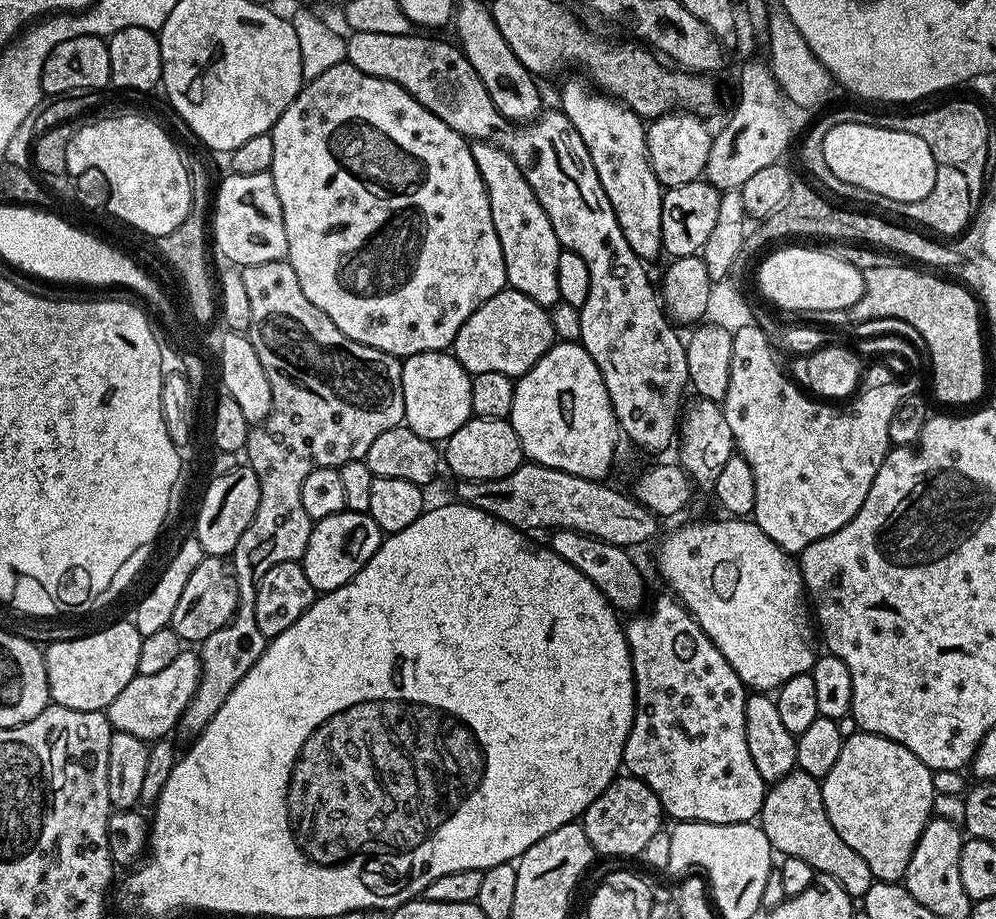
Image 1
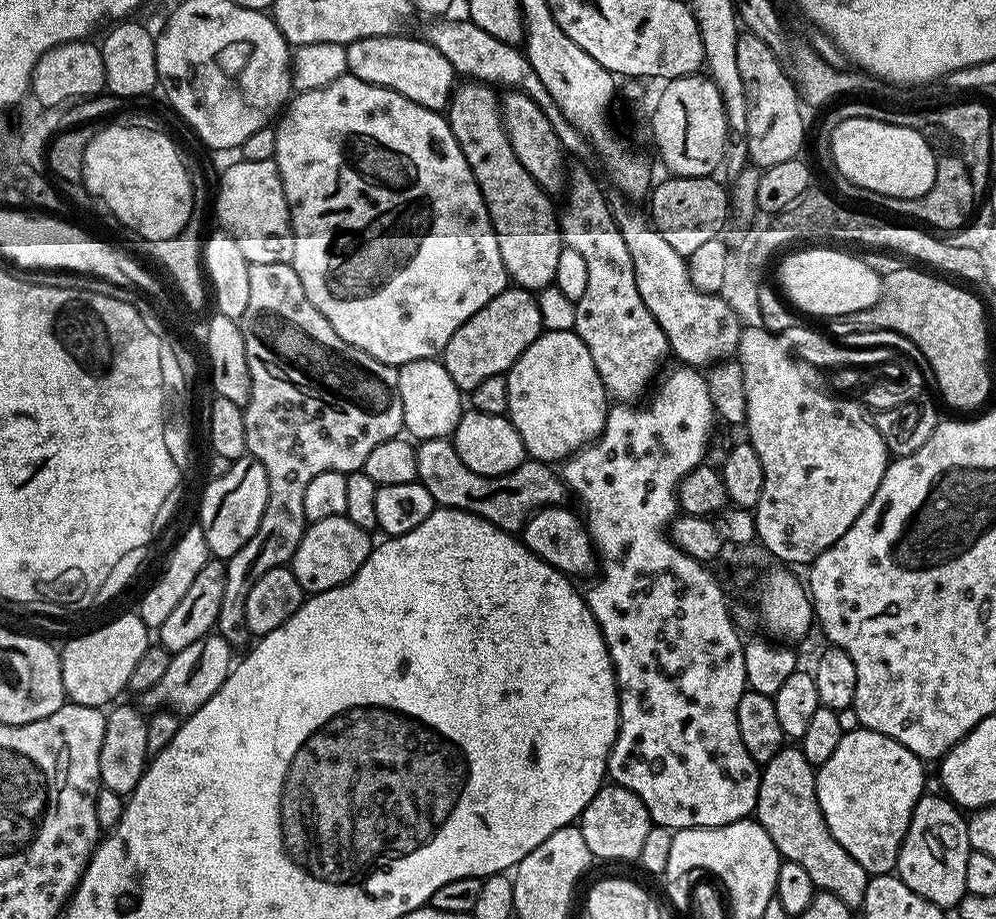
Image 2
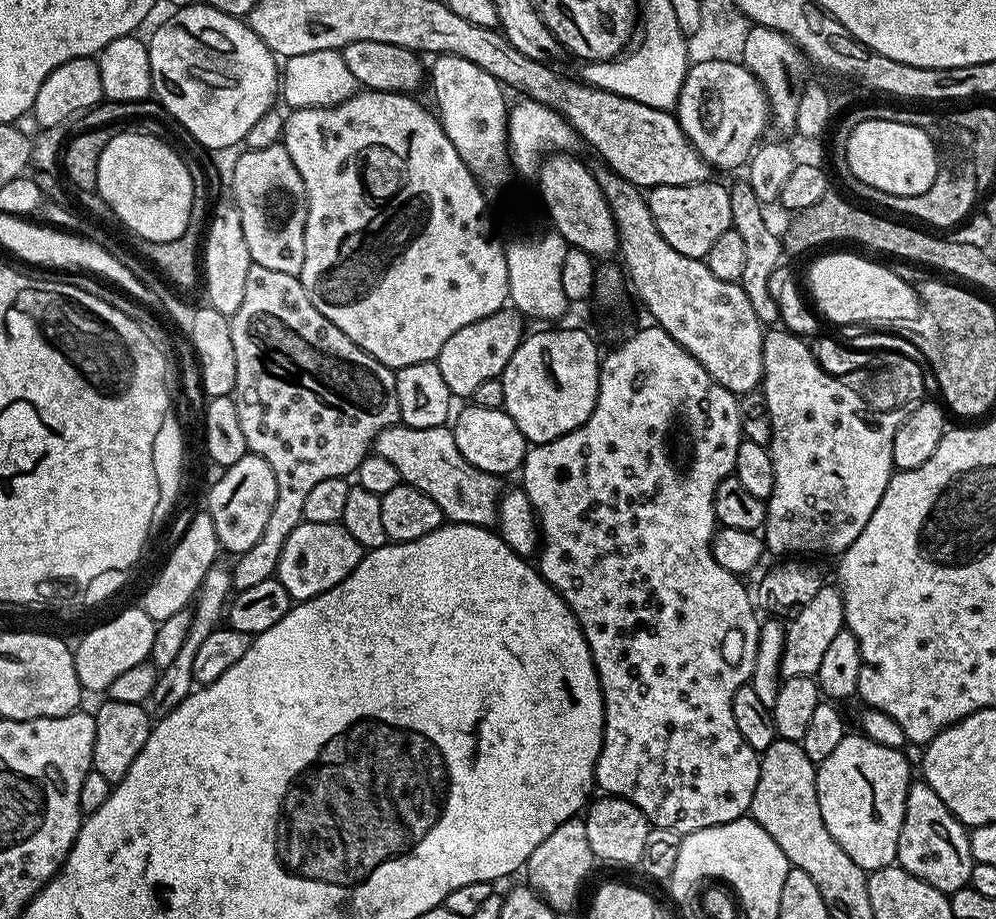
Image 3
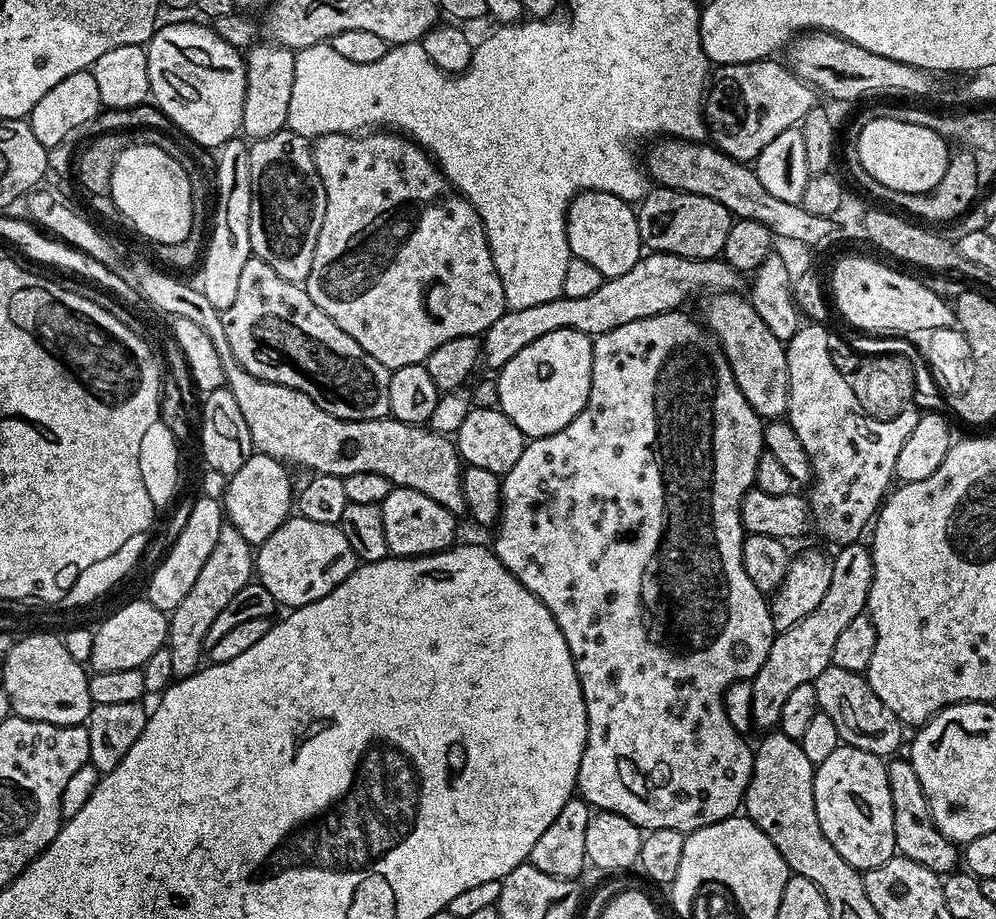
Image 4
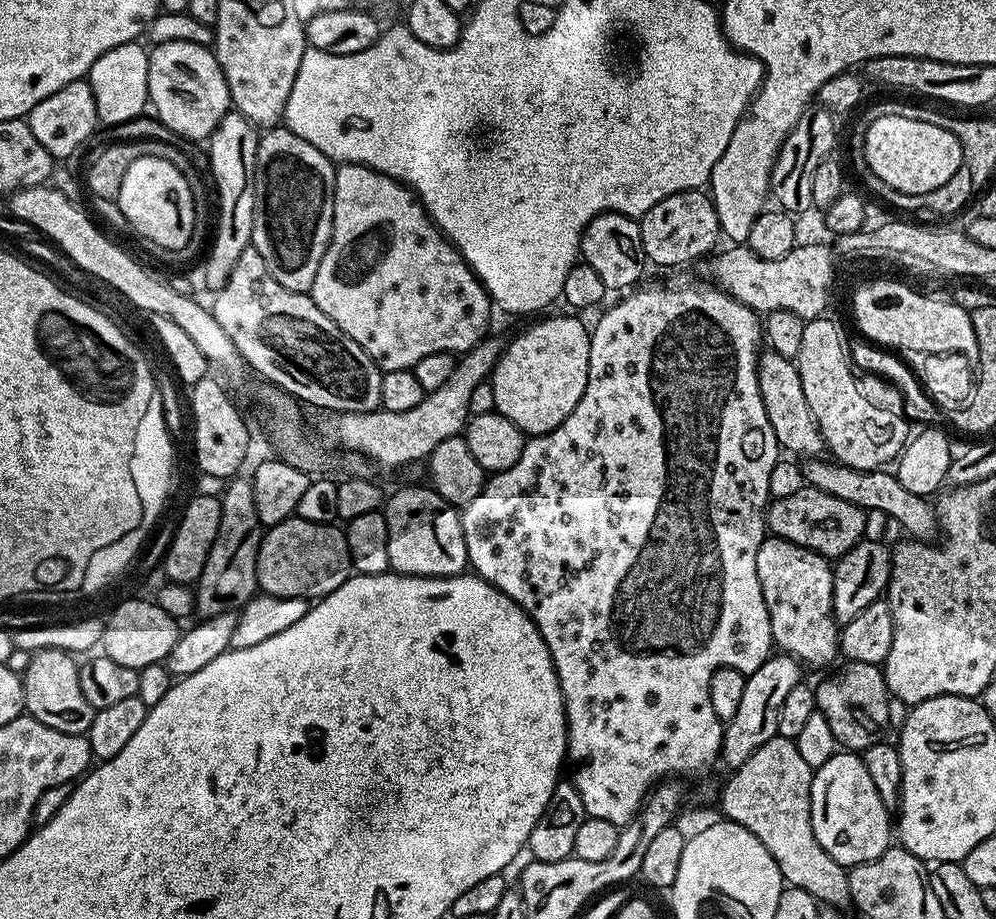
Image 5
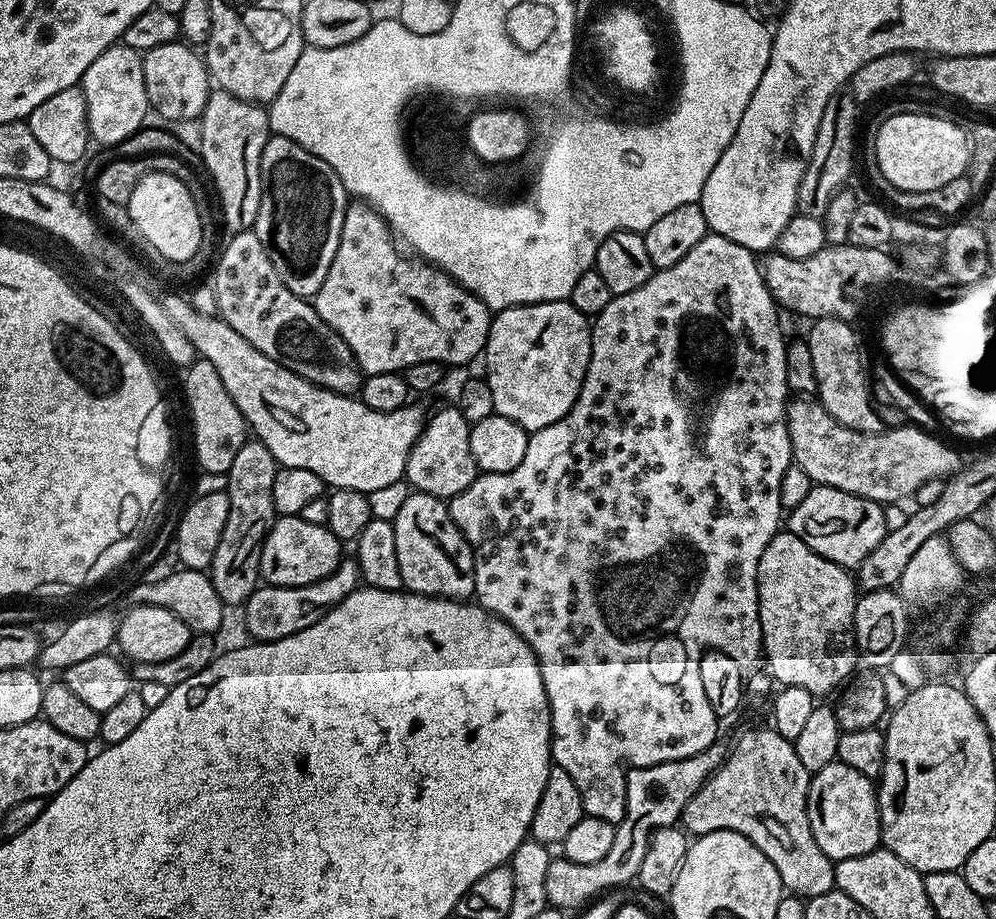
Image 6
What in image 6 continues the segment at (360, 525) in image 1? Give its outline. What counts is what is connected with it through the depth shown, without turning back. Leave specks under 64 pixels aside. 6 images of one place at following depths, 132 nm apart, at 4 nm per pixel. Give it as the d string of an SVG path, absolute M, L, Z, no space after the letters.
M300 515L281 516L268 530L260 555L260 579L274 586L306 586L326 578L339 566L342 542L322 524L306 522Z

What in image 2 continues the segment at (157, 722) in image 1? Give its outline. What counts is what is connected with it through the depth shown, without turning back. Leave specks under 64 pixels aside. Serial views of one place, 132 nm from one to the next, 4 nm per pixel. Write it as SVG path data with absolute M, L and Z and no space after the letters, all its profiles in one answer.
M209 634L198 638L198 642L190 642L190 646L186 646L186 650L175 653L170 662L170 666L166 666L166 674L162 674L162 678L158 678L158 682L149 690L143 693L142 700L149 704L149 709L160 710L168 709L181 714L191 714L196 712L213 694L222 686L222 682L226 682L228 673L234 667L234 656L232 660L233 647L223 640L218 634Z

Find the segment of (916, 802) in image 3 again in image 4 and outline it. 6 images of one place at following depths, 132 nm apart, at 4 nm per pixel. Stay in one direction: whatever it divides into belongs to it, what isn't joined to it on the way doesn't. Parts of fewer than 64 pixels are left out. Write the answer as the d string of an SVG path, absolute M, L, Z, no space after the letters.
M892 758L887 761L890 802L894 806L894 842L897 853L937 874L957 871L962 860L961 849L945 838L938 830L938 826L934 826L928 799L924 797L922 782L918 782L918 774L914 774L911 759L900 759Z

